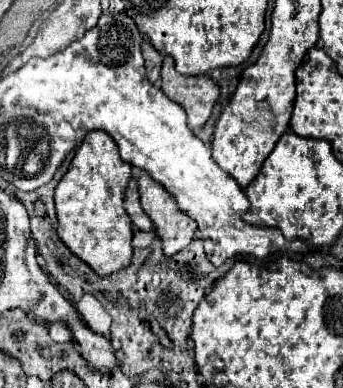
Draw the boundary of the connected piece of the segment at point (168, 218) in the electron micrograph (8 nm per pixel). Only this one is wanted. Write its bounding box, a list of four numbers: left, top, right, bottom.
[138,171,196,257]

